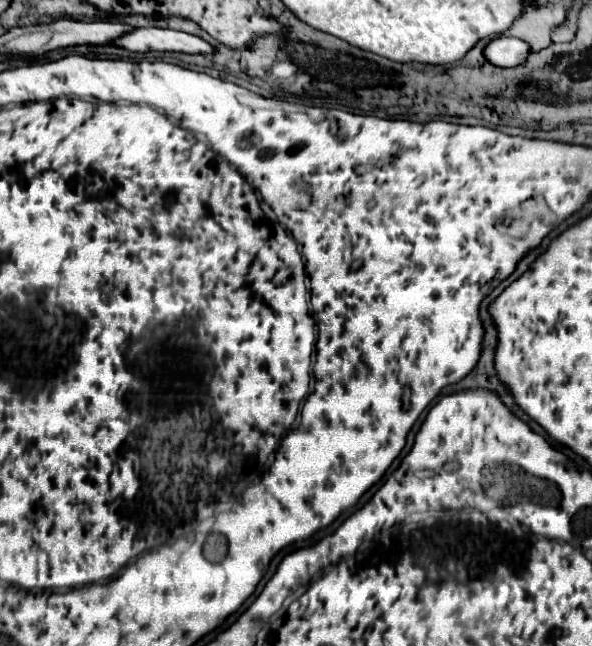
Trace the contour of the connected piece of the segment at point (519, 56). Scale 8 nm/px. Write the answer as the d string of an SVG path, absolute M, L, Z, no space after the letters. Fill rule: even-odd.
M499 36L489 42L485 48L485 58L495 66L519 66L525 62L525 56L529 56L531 46L519 38Z

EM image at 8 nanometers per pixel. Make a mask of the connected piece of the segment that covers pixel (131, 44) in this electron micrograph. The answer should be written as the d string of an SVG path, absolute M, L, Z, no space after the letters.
M135 28L113 40L113 46L131 50L131 52L147 52L147 50L169 50L169 52L187 52L187 54L211 54L213 48L199 36L191 36L177 30L167 28Z

